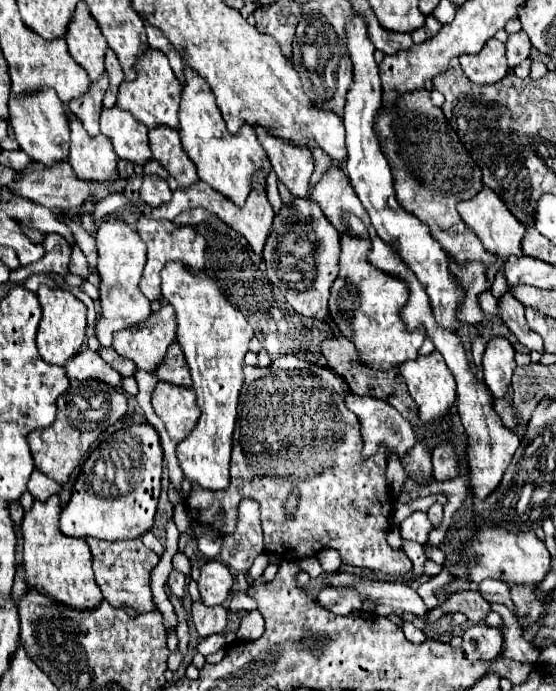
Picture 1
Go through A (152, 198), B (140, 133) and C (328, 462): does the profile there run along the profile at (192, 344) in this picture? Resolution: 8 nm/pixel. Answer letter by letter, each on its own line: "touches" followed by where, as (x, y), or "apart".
A: apart
B: apart
C: touches (232, 441)

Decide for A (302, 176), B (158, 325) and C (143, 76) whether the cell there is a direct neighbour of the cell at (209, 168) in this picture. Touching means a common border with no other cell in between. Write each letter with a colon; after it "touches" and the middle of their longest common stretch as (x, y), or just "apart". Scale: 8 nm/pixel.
A: touches (262, 147)
B: apart
C: touches (179, 105)

